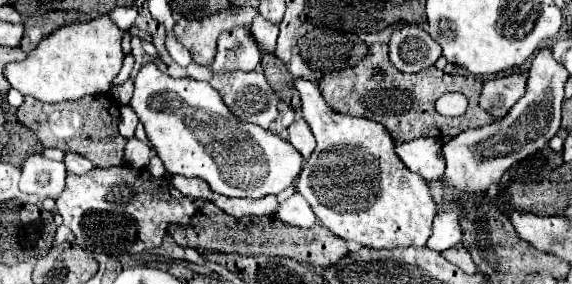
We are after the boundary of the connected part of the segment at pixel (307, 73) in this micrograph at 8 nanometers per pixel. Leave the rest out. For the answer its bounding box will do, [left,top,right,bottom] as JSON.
[290,55,320,85]

